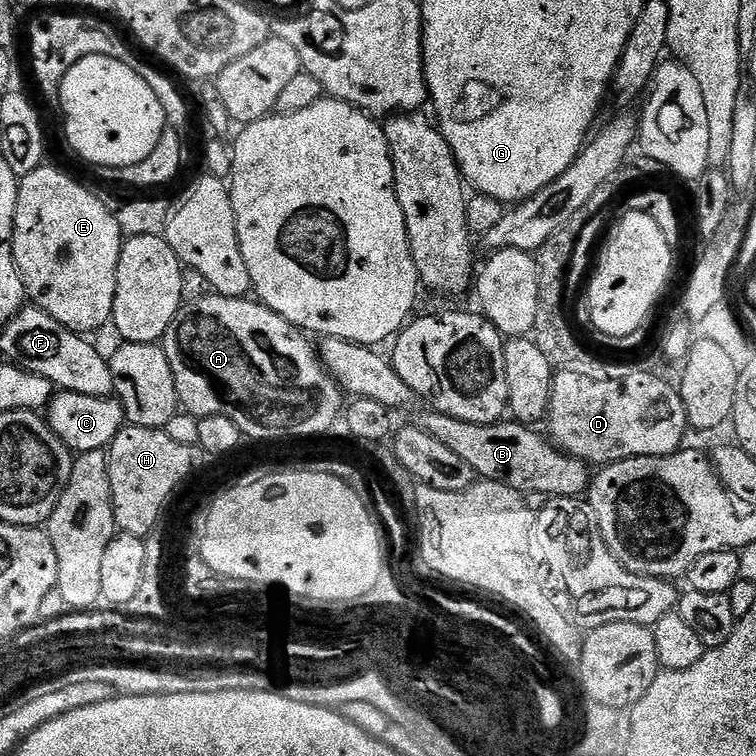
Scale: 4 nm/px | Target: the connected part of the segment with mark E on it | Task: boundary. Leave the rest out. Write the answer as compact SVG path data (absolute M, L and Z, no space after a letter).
M38 167L19 177L12 253L20 276L24 279L27 299L72 332L90 334L88 332L98 331L112 318L122 233L113 209L108 209L94 193L87 192L78 181L71 180L66 173L48 167Z

